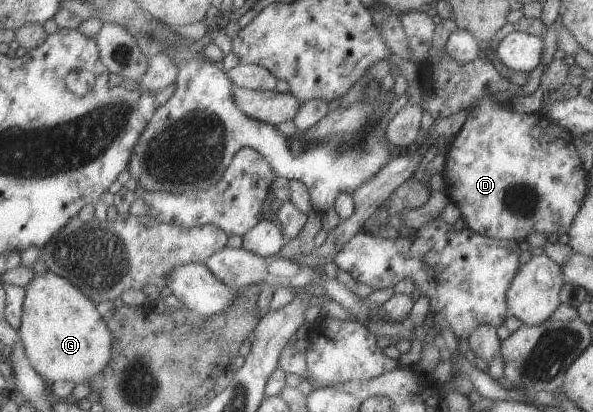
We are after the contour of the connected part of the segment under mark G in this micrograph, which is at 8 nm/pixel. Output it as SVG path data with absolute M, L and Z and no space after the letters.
M48 271L42 275L36 275L32 283L26 286L26 301L24 304L24 323L20 328L20 339L24 342L28 357L33 361L34 369L44 378L47 383L55 381L73 382L73 384L88 384L89 381L96 376L99 376L105 367L109 366L109 361L113 358L114 336L111 329L108 327L108 322L99 315L99 311L95 309L95 303L75 284L70 283L69 279L56 275Z

